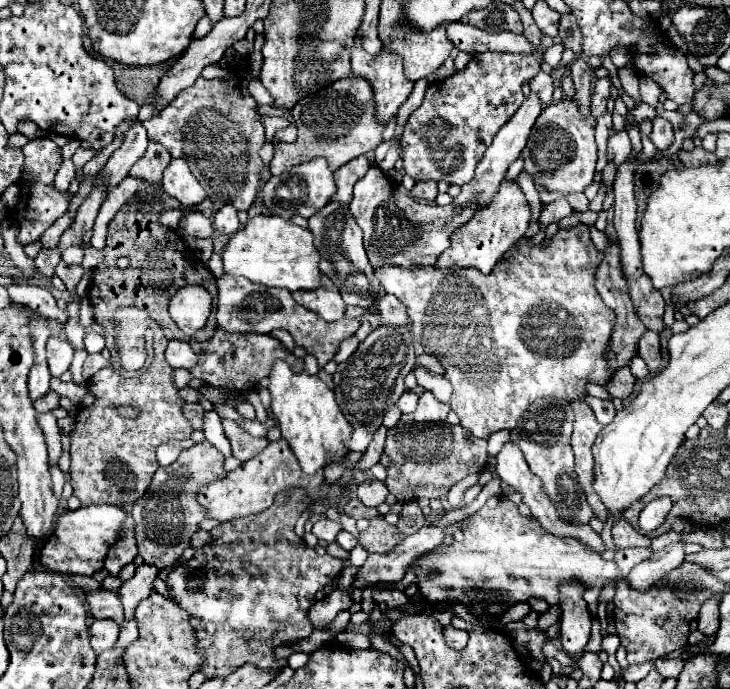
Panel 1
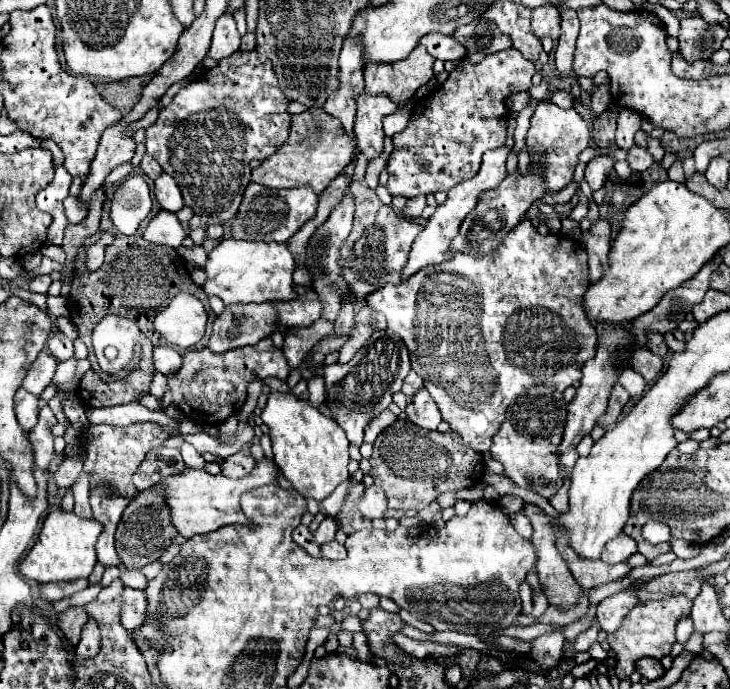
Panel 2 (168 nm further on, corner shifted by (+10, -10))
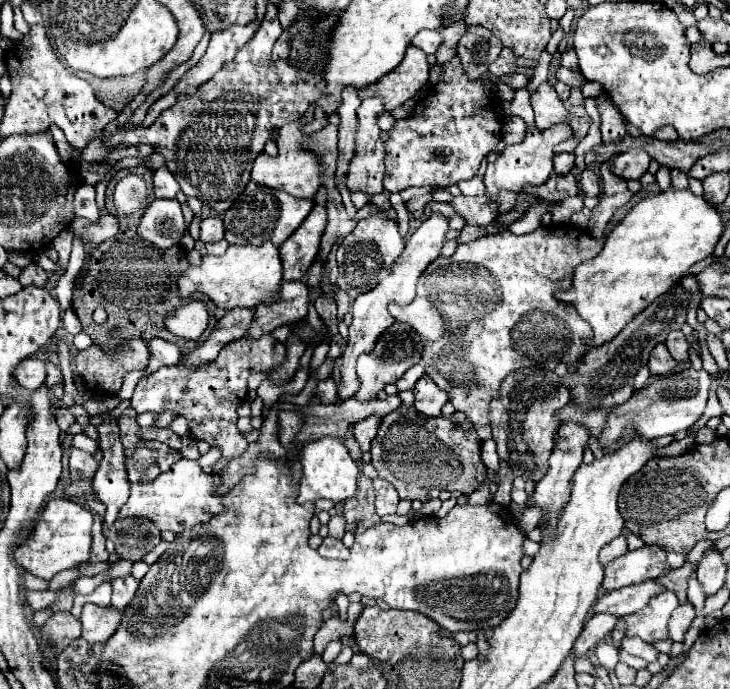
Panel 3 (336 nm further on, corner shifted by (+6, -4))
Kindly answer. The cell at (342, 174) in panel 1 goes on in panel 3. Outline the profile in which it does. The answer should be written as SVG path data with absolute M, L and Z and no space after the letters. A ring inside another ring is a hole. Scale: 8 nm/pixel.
M320 188L314 196L314 208L302 226L280 246L284 262L284 280L302 280L316 260L320 238L326 228L326 196L328 190Z

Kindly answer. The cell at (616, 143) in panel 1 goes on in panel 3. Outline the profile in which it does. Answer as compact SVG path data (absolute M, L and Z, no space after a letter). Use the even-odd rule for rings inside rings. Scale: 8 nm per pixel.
M584 168L584 172L582 172L582 190L586 196L600 194L600 178L592 168Z

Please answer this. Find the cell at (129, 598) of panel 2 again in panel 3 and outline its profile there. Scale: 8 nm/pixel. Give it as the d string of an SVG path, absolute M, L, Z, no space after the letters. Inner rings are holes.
M122 576L112 580L112 606L118 610L124 610L136 596L138 586L140 586L140 580L136 580L134 576Z

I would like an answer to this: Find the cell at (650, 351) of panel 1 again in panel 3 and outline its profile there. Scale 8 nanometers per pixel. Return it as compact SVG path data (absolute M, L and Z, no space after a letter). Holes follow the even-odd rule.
M658 344L654 348L654 352L650 354L650 360L648 360L648 368L654 376L666 376L668 372L674 370L678 362L668 354L668 348L664 344Z

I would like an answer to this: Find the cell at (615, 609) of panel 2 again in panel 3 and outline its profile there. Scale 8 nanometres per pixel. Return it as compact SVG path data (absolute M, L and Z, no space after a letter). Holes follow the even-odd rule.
M594 614L586 624L584 624L584 630L582 634L578 636L576 644L574 644L574 652L578 656L594 650L598 646L600 640L604 640L618 624L618 616L612 616L612 614Z

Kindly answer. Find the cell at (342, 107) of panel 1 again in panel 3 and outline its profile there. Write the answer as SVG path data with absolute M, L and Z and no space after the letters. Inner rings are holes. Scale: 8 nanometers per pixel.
M292 122L292 124L284 124L278 130L278 156L270 158L264 152L258 156L258 160L254 160L254 168L252 168L252 180L268 186L268 188L278 188L278 190L286 190L296 198L314 198L314 194L320 188L320 180L322 180L322 172L320 172L320 156L312 150L306 150L300 146L300 142L306 140L306 134L302 132L304 122Z

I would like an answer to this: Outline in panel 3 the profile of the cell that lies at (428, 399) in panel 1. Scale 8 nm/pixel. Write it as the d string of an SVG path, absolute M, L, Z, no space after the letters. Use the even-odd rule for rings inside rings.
M422 376L414 388L414 408L424 416L440 416L442 406L448 402L448 396L444 390L440 390L430 376Z

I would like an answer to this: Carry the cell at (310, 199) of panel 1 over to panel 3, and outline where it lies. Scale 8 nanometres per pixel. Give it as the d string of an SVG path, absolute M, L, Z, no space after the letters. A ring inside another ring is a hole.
M248 182L242 196L222 214L224 228L226 228L226 240L230 244L262 244L270 240L272 244L280 246L310 214L314 208L312 198L296 198L284 190L274 190L256 182Z

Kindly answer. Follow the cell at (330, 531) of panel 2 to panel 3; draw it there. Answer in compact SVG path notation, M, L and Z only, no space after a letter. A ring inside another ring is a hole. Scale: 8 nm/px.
M340 514L332 516L328 522L328 534L334 538L342 538L344 536L344 524L346 524L344 516L340 516Z

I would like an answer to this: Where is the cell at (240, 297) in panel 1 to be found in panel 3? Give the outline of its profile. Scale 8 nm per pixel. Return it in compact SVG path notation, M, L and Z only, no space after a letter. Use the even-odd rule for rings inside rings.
M254 308L228 310L226 316L218 320L210 338L202 346L198 346L194 352L184 356L182 362L186 366L190 366L190 364L200 364L200 362L214 360L226 344L230 344L234 340L240 340L248 334L248 330L252 326L252 320L254 320Z

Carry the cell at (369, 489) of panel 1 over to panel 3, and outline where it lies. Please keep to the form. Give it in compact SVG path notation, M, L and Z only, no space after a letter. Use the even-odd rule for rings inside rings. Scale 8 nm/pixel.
M380 478L374 480L374 488L376 488L376 514L378 516L394 514L398 502L400 502L396 488L390 482L380 480Z

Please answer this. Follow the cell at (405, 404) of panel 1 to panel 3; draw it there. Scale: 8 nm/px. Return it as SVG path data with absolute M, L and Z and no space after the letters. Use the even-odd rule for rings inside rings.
M368 416L360 422L354 424L354 438L360 442L362 446L362 452L368 452L370 450L370 442L374 440L374 436L378 434L378 426L382 422L382 416Z

